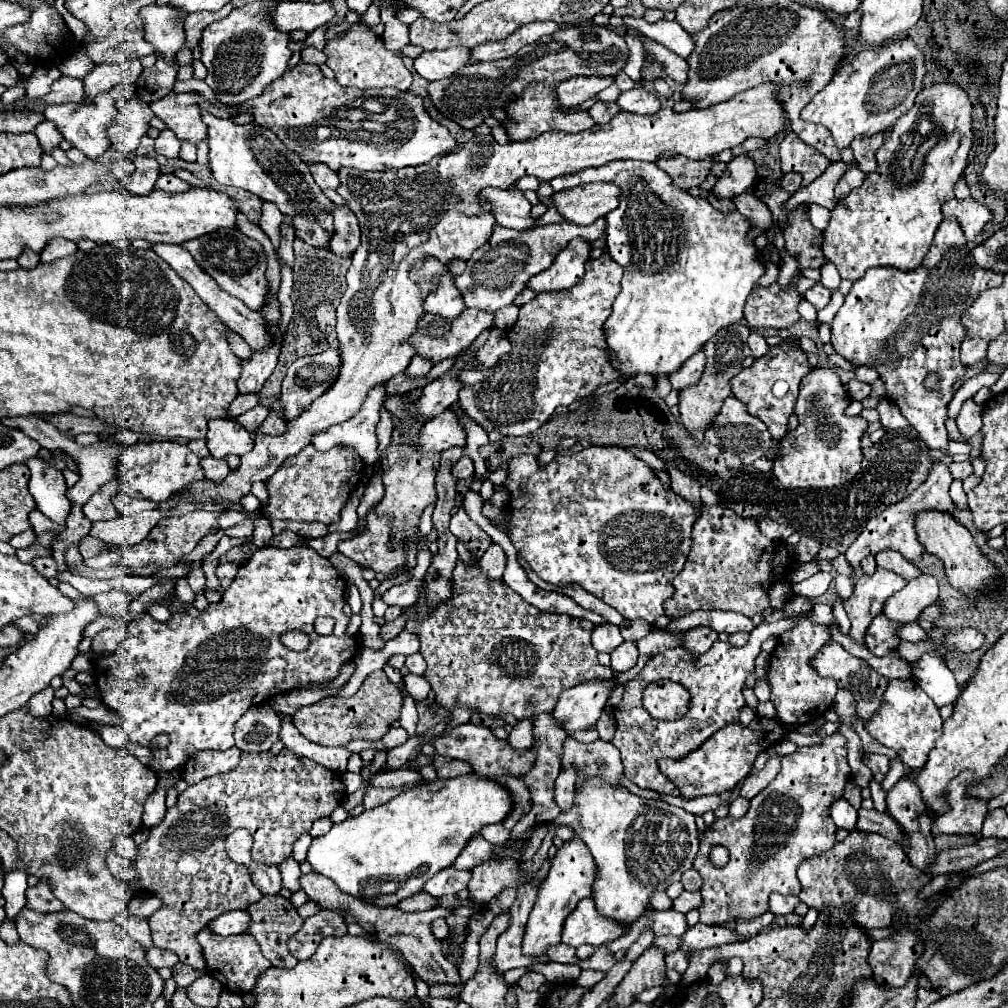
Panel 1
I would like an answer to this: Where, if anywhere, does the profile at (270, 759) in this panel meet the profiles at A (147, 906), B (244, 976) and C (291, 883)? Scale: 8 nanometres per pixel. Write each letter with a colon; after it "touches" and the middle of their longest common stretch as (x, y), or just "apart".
A: touches (158, 898)
B: touches (201, 947)
C: touches (284, 860)

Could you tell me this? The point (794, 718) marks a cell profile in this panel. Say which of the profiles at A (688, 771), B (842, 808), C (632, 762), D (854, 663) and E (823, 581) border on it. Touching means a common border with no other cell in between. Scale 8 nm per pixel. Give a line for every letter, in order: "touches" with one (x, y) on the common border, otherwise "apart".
A: touches (785, 723)
B: apart
C: touches (786, 629)
D: touches (816, 669)
E: touches (803, 596)

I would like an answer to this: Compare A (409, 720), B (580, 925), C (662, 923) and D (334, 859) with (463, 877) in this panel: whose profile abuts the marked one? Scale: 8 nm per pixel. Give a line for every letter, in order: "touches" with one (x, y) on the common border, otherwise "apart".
A: apart
B: apart
C: apart
D: touches (435, 874)

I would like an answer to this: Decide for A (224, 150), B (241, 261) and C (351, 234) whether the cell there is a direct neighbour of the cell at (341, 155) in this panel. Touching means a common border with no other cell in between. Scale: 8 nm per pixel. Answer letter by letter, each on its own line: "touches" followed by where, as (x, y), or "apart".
A: touches (282, 142)
B: apart
C: apart

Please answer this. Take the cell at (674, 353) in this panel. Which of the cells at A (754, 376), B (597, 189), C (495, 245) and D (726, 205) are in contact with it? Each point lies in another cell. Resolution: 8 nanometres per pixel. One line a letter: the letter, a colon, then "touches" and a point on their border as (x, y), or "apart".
A: apart
B: touches (595, 182)
C: touches (605, 225)
D: touches (717, 208)

